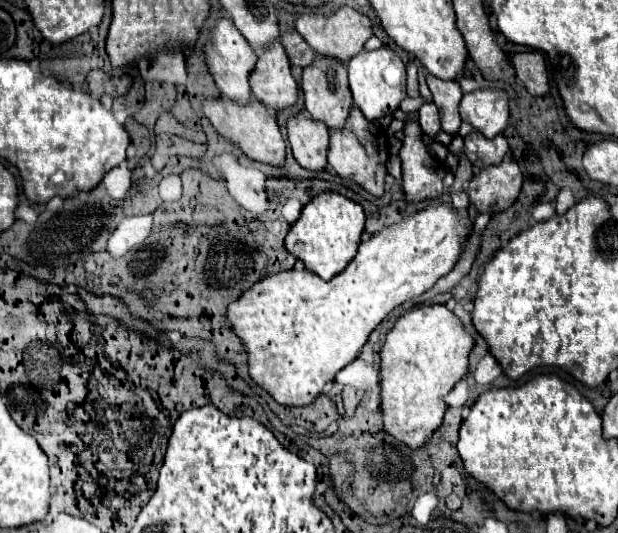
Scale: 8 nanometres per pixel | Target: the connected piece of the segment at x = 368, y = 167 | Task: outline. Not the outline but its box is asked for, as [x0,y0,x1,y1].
[329,106,387,198]

